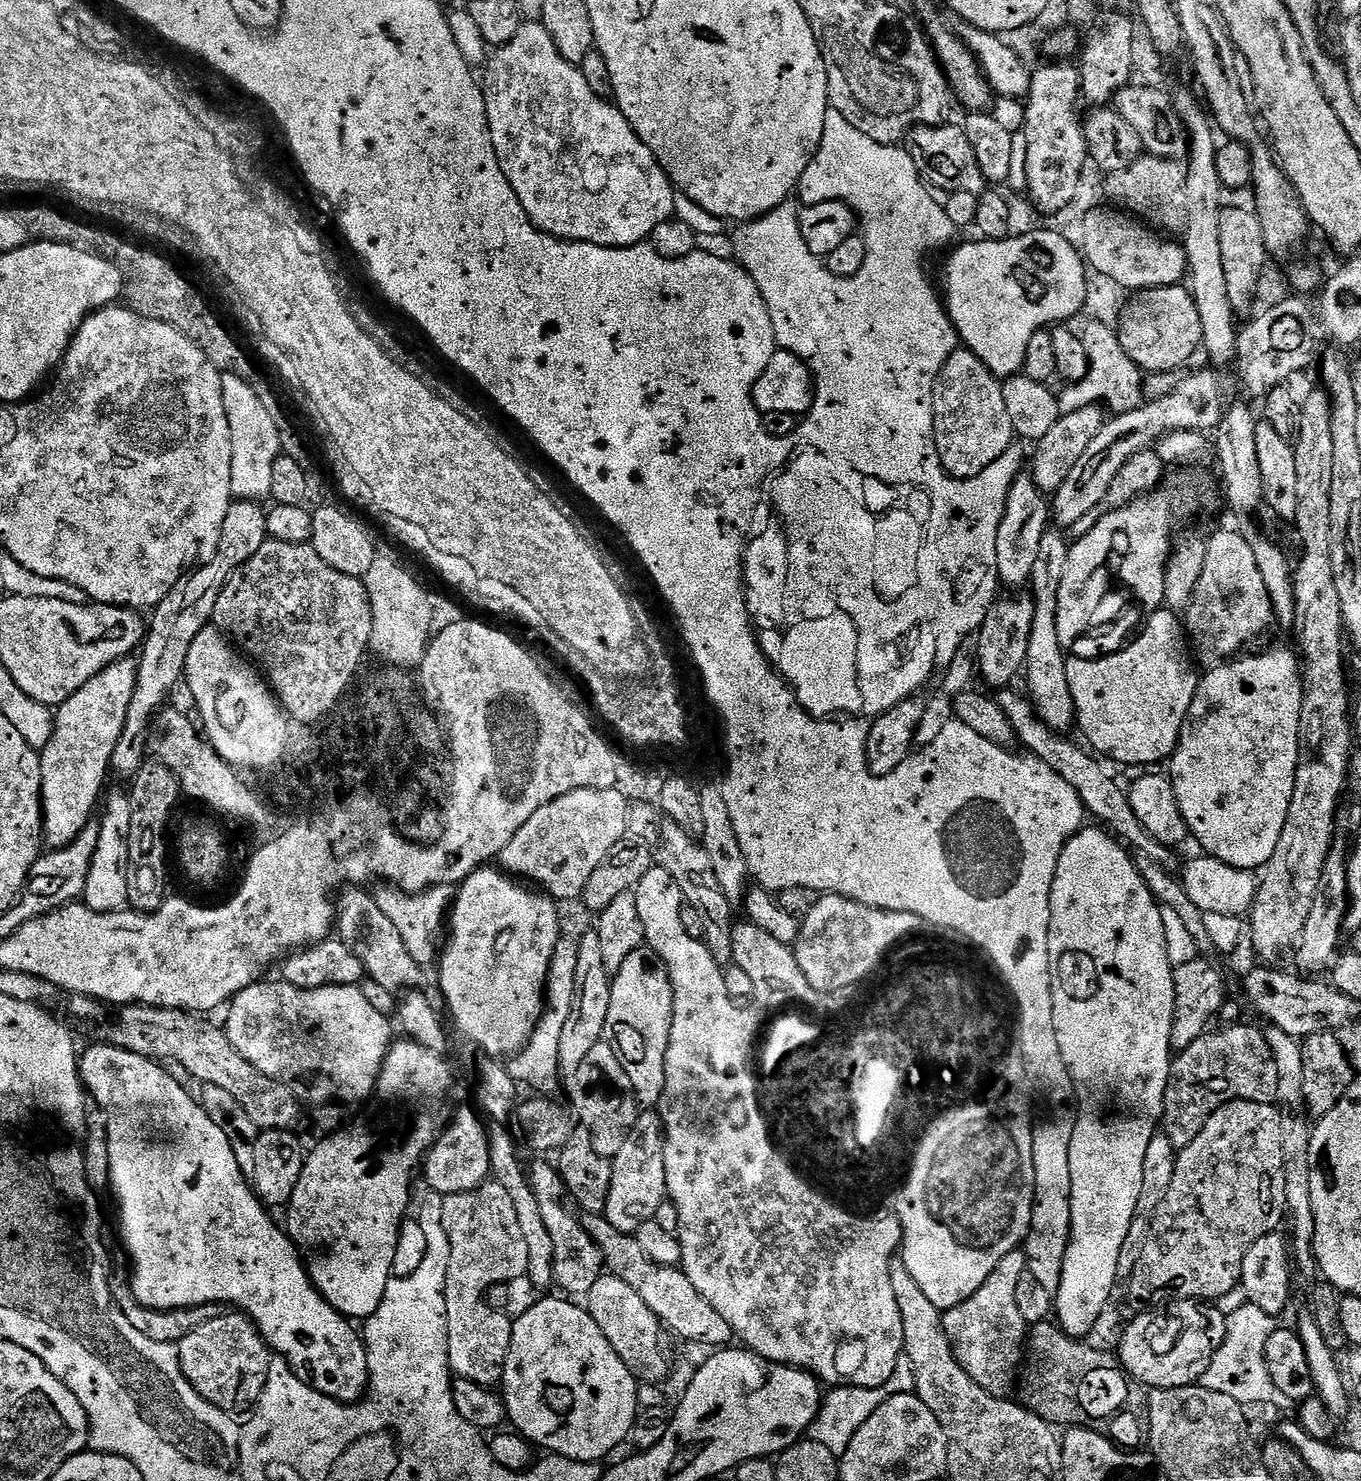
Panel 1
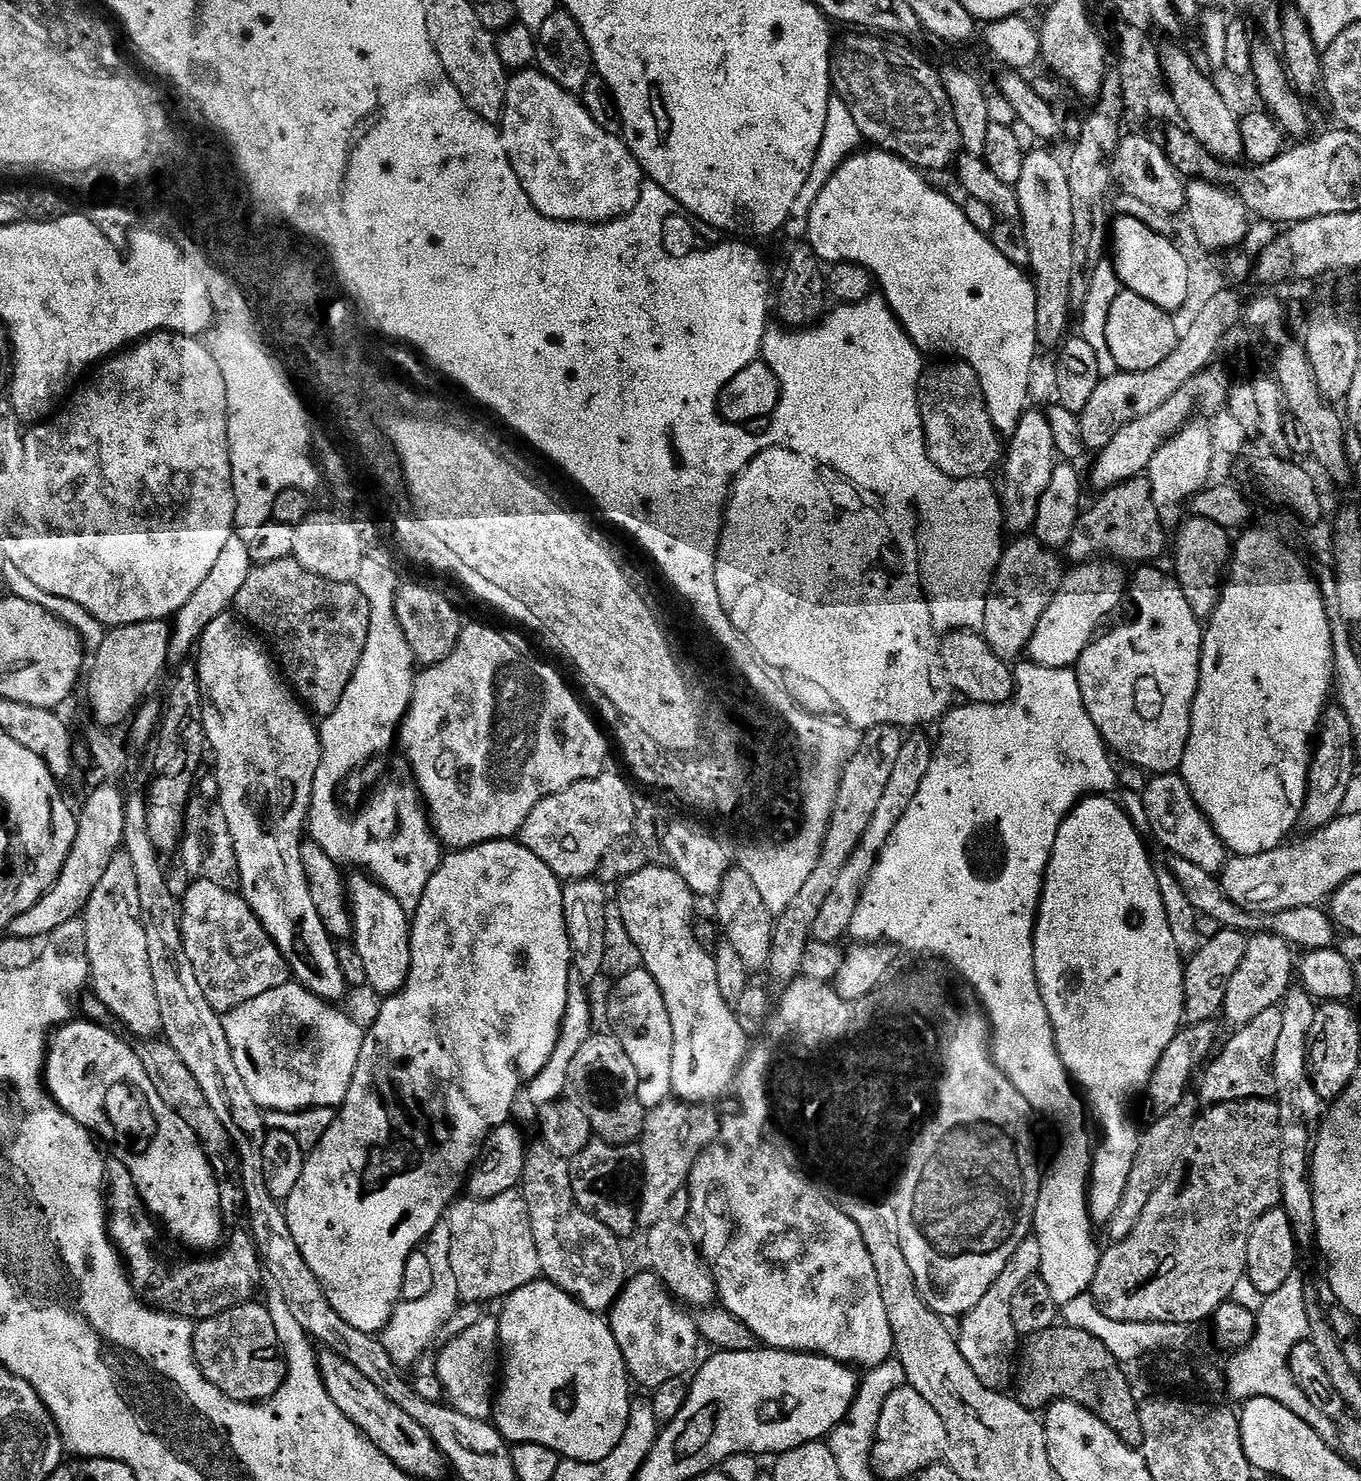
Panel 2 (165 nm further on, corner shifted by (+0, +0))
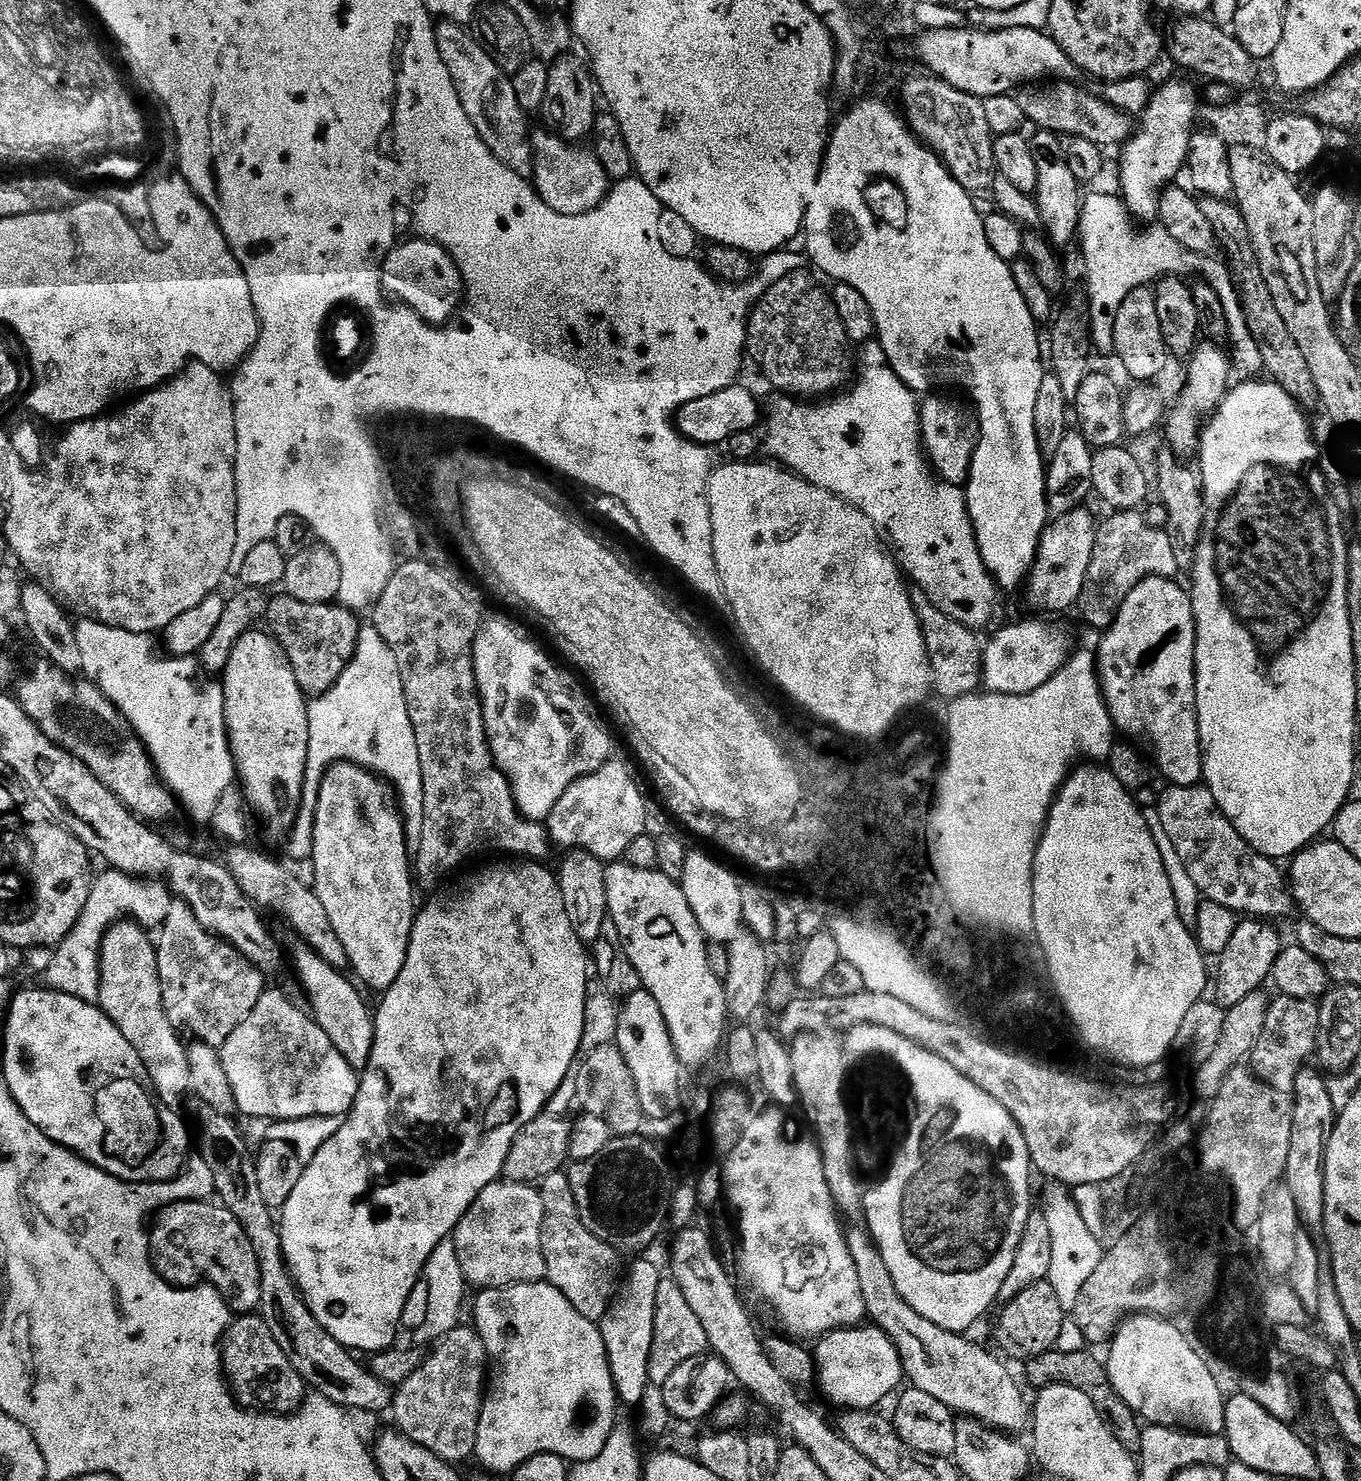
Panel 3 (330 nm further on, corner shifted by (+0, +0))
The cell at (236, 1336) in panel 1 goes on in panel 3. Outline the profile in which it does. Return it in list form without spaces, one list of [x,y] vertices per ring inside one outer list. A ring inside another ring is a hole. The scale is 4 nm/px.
[[[240,1314],[237,1320],[227,1325],[224,1335],[220,1337],[220,1362],[224,1379],[237,1405],[248,1410],[259,1410],[264,1414],[287,1414],[295,1412],[304,1402],[306,1385],[304,1379],[294,1370],[294,1366],[284,1353],[284,1344],[278,1339],[275,1331],[263,1318],[256,1314]]]

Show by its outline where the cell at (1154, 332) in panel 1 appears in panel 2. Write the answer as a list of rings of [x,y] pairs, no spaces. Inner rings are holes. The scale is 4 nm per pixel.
[[[1122,290],[1114,300],[1106,325],[1106,341],[1121,372],[1154,370],[1160,362],[1166,362],[1176,348],[1181,333],[1177,332],[1173,313],[1164,312],[1154,303],[1138,294]]]

